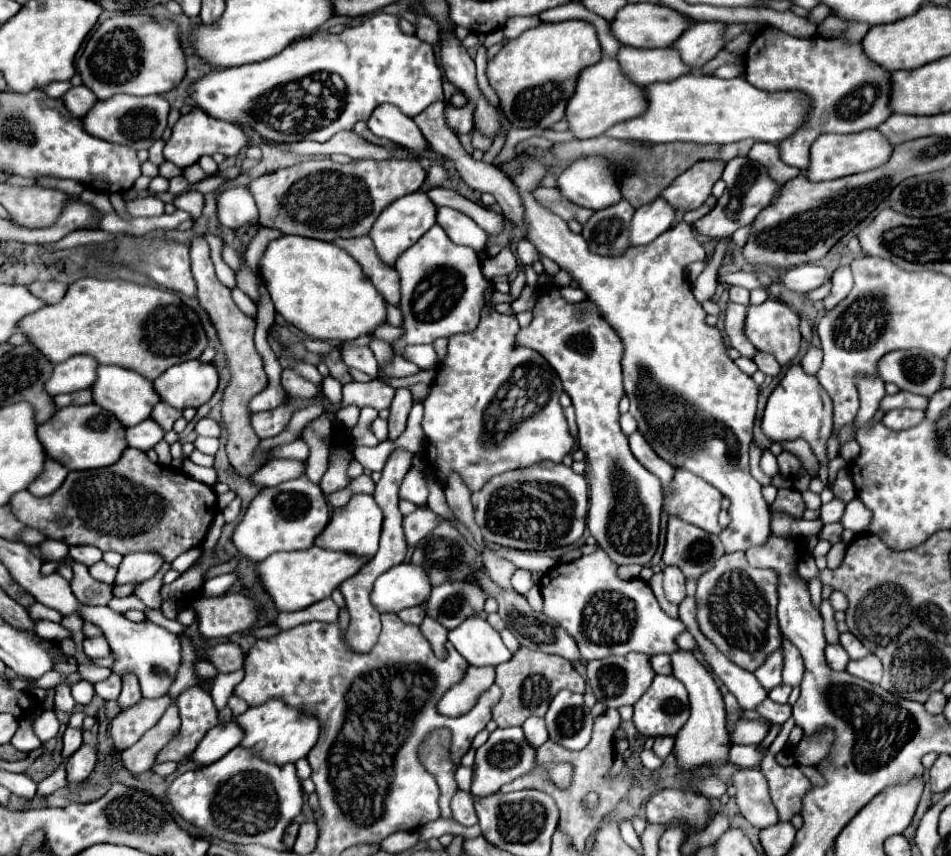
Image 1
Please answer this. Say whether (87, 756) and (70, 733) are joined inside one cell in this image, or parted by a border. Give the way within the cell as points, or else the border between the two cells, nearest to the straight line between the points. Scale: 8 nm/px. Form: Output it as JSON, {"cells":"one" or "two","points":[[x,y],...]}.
{"cells":"two","points":[[64,762],[67,761],[69,759],[69,756],[72,756],[84,744]]}

